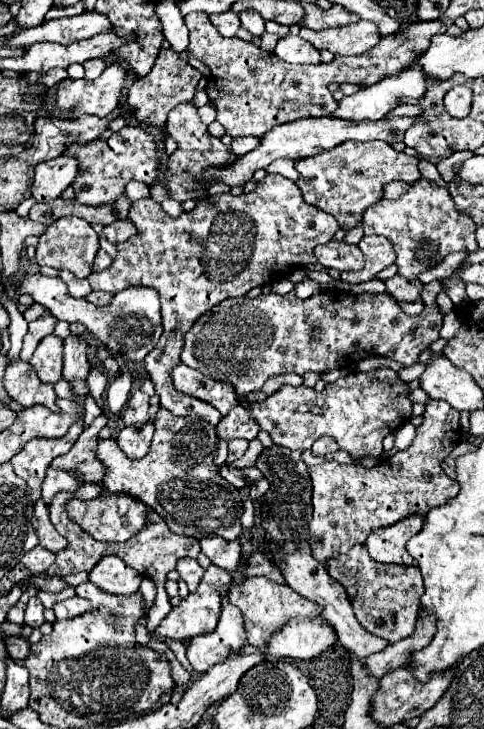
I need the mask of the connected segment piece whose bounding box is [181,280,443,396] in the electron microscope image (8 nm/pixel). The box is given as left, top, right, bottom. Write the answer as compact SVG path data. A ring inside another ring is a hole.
M433 280L425 284L425 290L421 292L421 300L425 302L425 310L417 316L407 316L399 302L383 292L383 294L347 294L347 292L321 292L315 294L307 300L297 298L293 292L281 296L281 294L261 294L259 298L229 298L221 302L217 308L209 310L205 316L201 316L193 328L185 334L185 348L181 352L183 364L189 368L195 368L203 372L205 376L211 376L221 382L229 382L235 386L237 396L245 396L249 392L261 390L261 386L277 376L277 374L299 374L303 376L305 372L327 372L333 368L343 368L347 364L359 362L367 356L387 356L403 366L411 366L417 362L419 354L427 350L435 340L439 340L439 330L443 324L443 314L437 308L437 294L443 290L439 280ZM321 328L319 334L319 344L311 346L311 330Z

